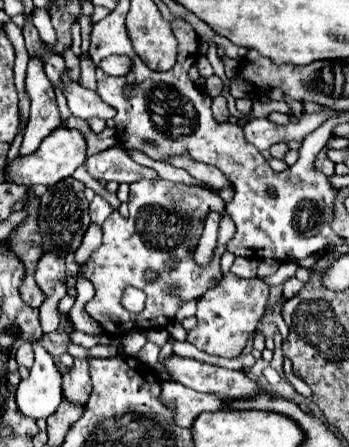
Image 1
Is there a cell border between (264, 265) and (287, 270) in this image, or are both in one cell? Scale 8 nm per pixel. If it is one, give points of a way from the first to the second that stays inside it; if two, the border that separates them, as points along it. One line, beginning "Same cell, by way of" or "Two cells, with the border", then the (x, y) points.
Two cells, with the border (263, 279), (275, 274), (275, 272), (277, 272), (282, 263)

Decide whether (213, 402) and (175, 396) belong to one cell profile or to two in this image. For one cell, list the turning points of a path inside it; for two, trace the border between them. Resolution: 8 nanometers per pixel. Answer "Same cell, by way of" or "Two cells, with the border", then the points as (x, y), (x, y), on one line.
Same cell, by way of (187, 402)

